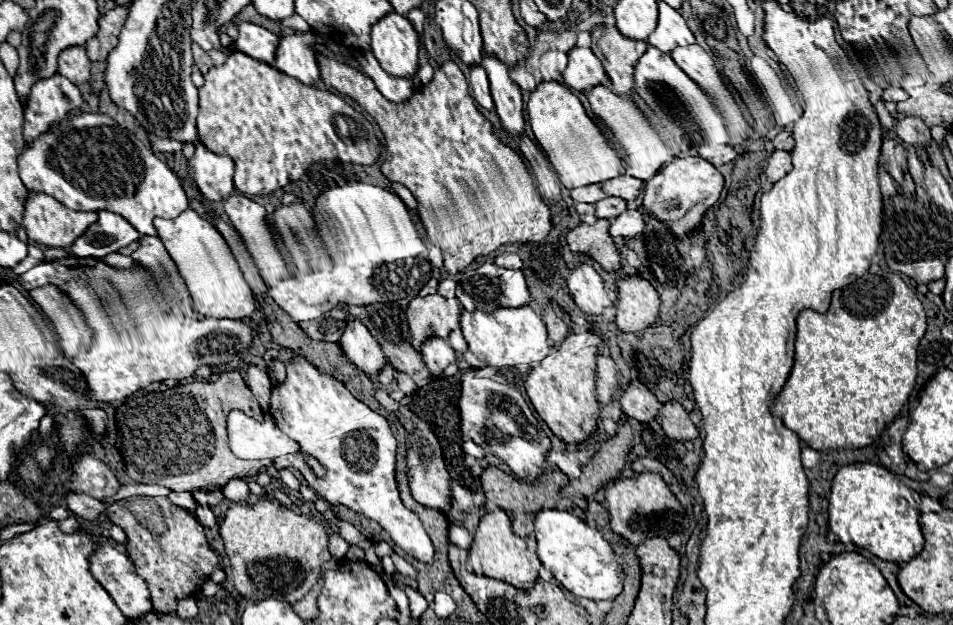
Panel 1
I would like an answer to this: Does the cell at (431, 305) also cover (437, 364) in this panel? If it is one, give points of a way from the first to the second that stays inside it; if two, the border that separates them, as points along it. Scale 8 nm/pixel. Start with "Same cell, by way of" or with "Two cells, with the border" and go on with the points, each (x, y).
Two cells, with the border (419, 350), (421, 349), (422, 344), (424, 344), (424, 342), (428, 338), (431, 338), (432, 336), (438, 336), (438, 338), (448, 340)

